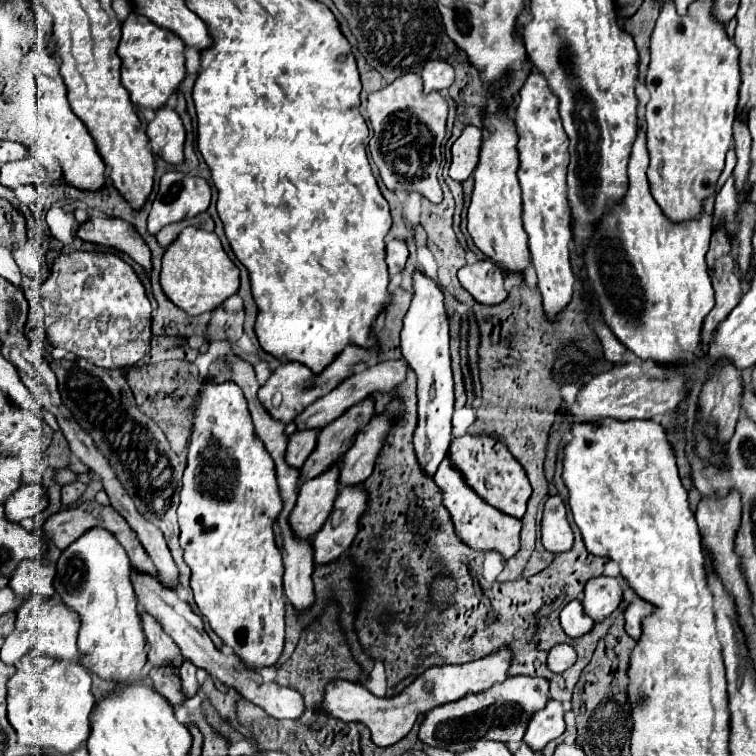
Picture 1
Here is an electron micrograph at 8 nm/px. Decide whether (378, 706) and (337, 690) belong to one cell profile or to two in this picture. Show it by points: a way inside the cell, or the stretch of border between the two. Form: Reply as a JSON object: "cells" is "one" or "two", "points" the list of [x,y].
{"cells":"one","points":[[358,700]]}

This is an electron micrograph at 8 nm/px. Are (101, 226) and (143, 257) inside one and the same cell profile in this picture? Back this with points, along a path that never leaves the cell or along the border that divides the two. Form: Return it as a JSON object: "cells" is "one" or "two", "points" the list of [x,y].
{"cells":"one","points":[[121,240]]}

